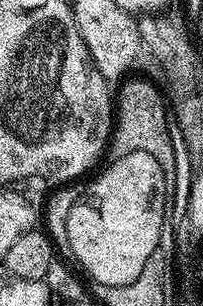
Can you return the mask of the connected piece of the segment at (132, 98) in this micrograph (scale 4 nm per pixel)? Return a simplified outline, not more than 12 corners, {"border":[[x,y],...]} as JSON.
{"border":[[124,80],[110,156],[147,153],[174,186],[168,102],[153,82]]}

